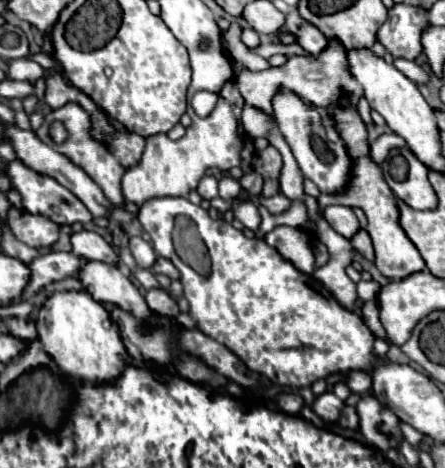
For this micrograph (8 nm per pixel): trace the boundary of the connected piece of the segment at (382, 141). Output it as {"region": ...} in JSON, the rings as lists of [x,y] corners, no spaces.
{"region":[[[383,134],[383,136],[379,136],[375,142],[373,142],[373,146],[371,146],[371,156],[373,156],[373,160],[377,162],[377,164],[381,164],[385,158],[387,158],[387,154],[389,154],[389,150],[393,150],[393,148],[401,148],[401,146],[405,146],[405,140],[403,138],[399,138],[397,134]]]}

